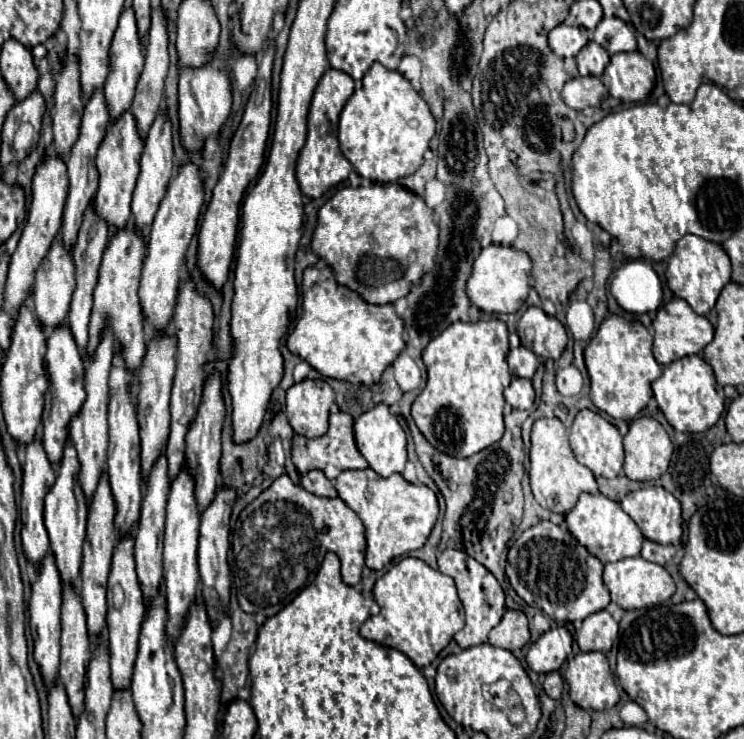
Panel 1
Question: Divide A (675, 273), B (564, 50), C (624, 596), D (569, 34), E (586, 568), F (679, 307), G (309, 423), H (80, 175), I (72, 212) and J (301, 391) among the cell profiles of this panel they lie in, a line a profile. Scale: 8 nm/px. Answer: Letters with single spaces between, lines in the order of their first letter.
A
B D
C
E
F
G J
H I

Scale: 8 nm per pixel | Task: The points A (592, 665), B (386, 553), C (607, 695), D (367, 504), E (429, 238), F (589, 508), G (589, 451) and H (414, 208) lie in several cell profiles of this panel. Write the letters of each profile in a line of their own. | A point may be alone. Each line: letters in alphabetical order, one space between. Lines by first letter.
A C
B D
E H
F
G

